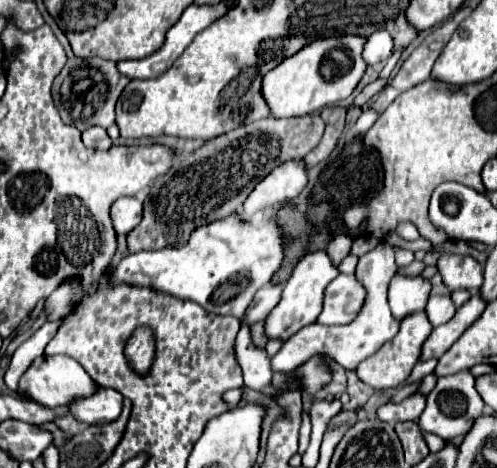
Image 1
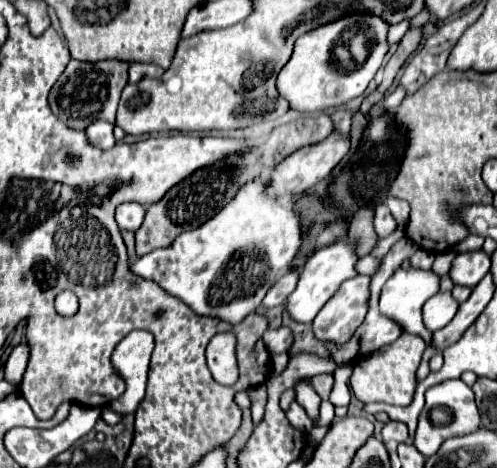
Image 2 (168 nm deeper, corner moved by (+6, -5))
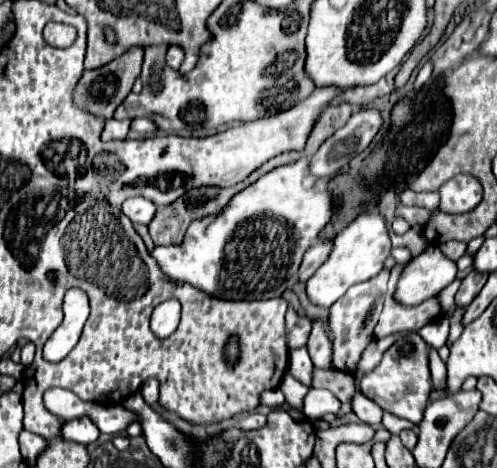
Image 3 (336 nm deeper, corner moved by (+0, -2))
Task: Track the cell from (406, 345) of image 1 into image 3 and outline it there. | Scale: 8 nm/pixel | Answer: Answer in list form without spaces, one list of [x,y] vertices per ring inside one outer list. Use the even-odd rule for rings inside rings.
[[[406,334],[398,338],[386,352],[382,362],[368,374],[360,378],[360,392],[374,400],[382,410],[410,420],[412,424],[420,424],[424,416],[424,408],[430,400],[430,368],[428,368],[428,344],[418,334]]]

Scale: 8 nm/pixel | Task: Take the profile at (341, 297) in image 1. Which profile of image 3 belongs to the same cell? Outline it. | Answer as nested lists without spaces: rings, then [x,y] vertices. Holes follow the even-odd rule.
[[[382,270],[382,274],[366,282],[360,282],[358,286],[352,286],[338,302],[334,302],[334,306],[330,306],[330,328],[334,332],[334,340],[332,340],[332,368],[334,370],[348,372],[356,378],[362,352],[374,340],[374,326],[378,322],[376,316],[382,312],[382,306],[384,306],[388,276],[390,276],[390,270]]]

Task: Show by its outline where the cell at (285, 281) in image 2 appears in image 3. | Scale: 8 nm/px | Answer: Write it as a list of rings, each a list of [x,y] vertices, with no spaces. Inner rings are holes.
[[[318,240],[316,244],[312,244],[310,250],[304,254],[302,266],[298,270],[298,280],[306,282],[326,262],[330,250],[332,250],[332,240]]]

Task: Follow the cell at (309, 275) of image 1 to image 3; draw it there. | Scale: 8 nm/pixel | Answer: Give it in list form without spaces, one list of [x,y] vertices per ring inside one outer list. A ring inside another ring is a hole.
[[[364,212],[352,224],[348,224],[336,238],[334,250],[328,260],[316,270],[316,274],[306,282],[308,298],[320,306],[332,306],[346,290],[358,282],[370,280],[382,272],[386,258],[390,256],[392,242],[388,238],[388,222],[380,212]]]

